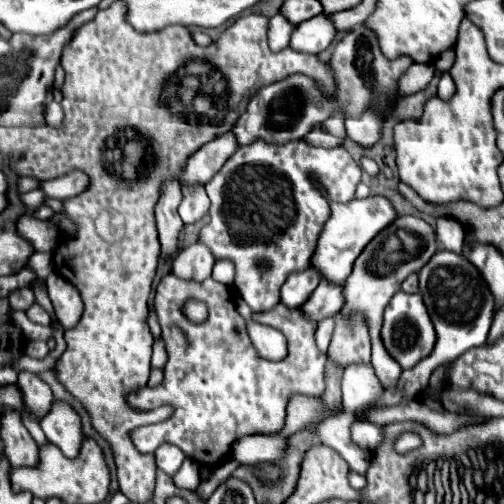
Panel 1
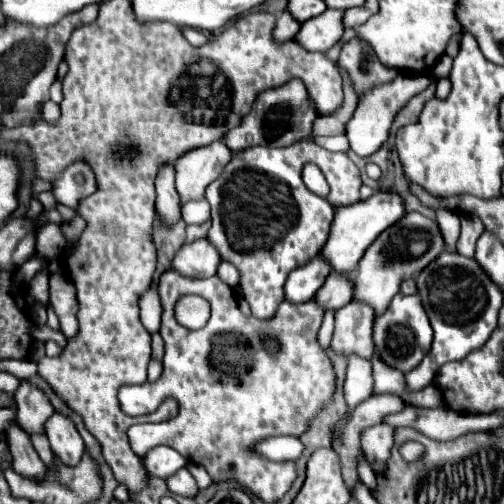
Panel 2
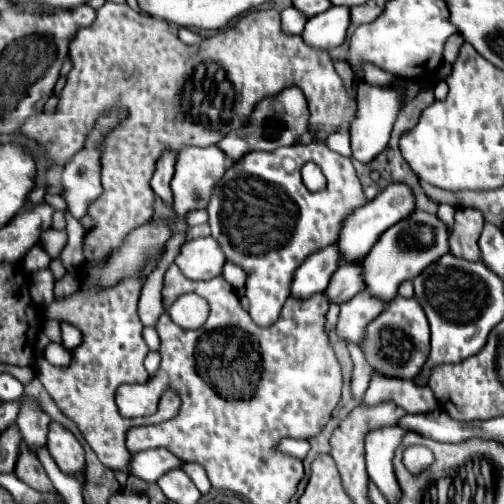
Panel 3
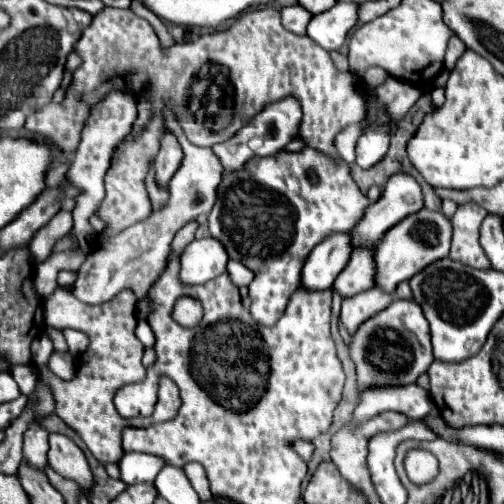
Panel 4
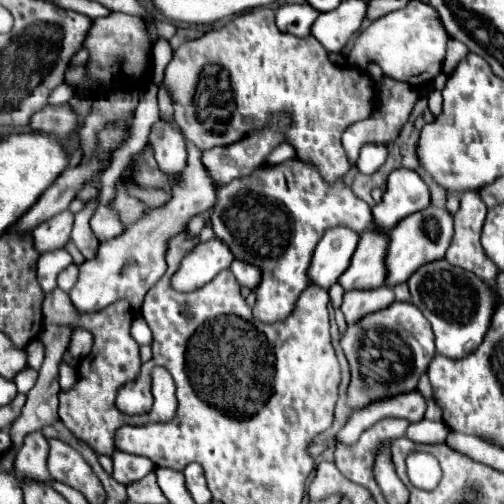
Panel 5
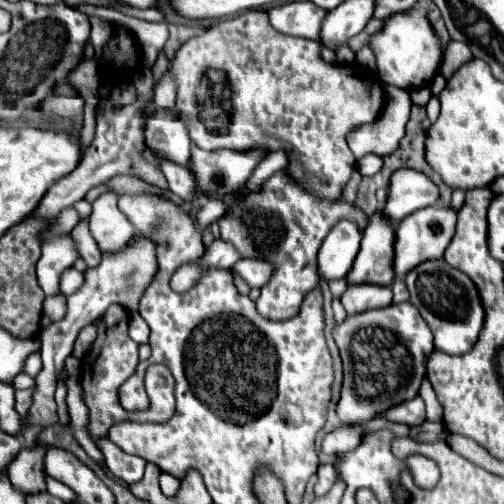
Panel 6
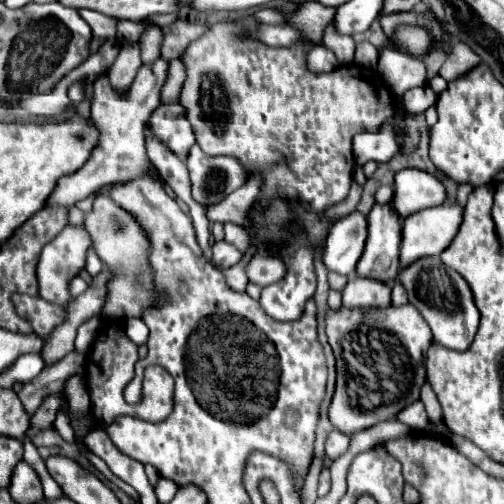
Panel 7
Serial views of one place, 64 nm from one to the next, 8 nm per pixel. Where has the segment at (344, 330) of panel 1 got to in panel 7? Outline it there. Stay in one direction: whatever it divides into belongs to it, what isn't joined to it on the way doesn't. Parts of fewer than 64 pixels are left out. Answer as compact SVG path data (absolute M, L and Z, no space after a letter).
M350 276L344 292L342 292L342 304L346 308L366 308L366 306L390 306L390 292L392 286L378 282L378 280L368 280L368 278L358 278Z

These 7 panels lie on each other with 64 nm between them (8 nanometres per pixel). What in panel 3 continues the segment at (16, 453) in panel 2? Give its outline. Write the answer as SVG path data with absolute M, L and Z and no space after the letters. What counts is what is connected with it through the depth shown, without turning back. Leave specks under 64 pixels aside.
M24 442L20 446L20 460L16 462L14 474L34 490L40 490L40 492L52 492L54 490L54 486L52 486L50 478L46 476L38 456L32 456L32 452L28 452L28 448L24 448Z

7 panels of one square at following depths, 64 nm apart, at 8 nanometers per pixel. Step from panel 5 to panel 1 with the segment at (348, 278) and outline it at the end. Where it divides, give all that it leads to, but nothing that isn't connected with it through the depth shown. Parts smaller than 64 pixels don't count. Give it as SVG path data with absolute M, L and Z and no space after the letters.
M320 280L318 288L312 292L312 296L302 304L302 312L304 316L308 316L308 320L316 320L322 322L324 318L332 318L340 312L340 308L344 306L344 298L342 298L342 286L334 286L326 280Z

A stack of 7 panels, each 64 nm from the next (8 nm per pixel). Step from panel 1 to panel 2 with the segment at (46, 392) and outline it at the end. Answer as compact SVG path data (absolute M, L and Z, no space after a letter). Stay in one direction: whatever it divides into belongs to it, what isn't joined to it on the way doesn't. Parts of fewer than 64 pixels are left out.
M22 380L16 394L16 408L18 408L18 424L28 432L44 432L44 422L54 414L54 408L44 390Z

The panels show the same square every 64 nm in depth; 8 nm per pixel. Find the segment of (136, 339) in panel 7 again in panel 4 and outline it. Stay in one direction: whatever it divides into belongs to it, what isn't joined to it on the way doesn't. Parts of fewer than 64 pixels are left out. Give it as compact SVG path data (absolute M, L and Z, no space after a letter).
M140 320L140 322L138 322L136 336L140 338L140 342L142 342L146 348L154 348L154 344L156 344L156 336L154 336L152 328L148 328L148 322L146 322L146 320Z

